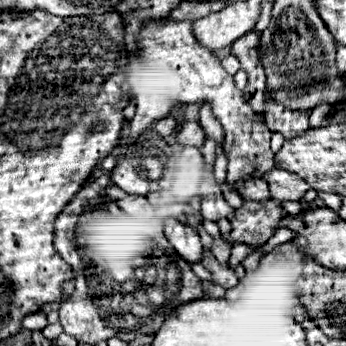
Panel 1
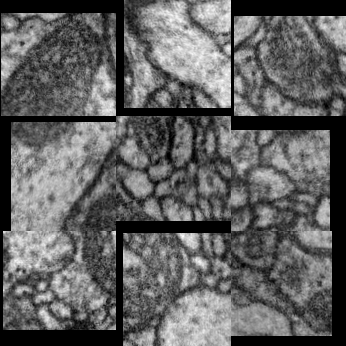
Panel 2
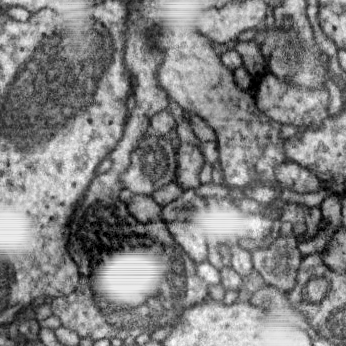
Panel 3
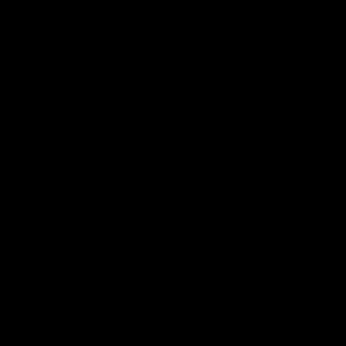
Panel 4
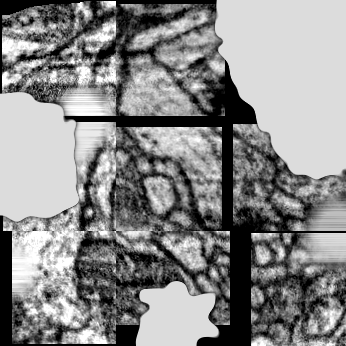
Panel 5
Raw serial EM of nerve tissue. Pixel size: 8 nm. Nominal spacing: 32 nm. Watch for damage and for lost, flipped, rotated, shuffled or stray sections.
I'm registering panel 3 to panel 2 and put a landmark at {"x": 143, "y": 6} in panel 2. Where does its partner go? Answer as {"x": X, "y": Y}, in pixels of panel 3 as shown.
{"x": 152, "y": 26}

